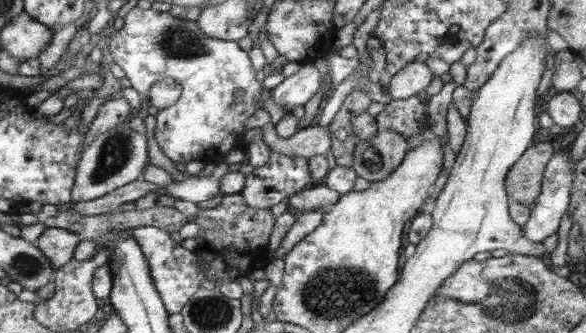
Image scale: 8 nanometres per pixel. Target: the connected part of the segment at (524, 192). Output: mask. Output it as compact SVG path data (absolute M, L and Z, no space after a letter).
M551 142L534 143L520 156L519 162L508 172L507 191L511 199L528 207L536 202L542 191L541 180L544 180L544 172L552 156Z

